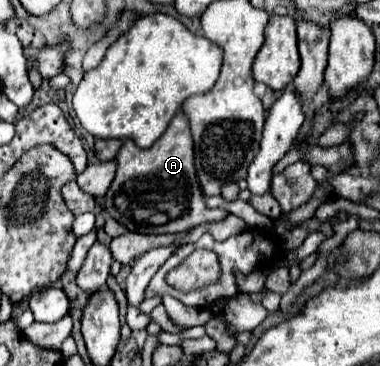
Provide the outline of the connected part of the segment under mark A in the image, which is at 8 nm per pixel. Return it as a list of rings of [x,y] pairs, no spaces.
[[[178,113],[170,121],[170,127],[150,149],[140,149],[132,141],[124,141],[116,155],[116,165],[116,177],[104,195],[104,203],[108,215],[128,227],[128,231],[146,235],[182,233],[202,223],[222,221],[228,215],[226,209],[208,211],[204,205],[206,199],[200,191],[194,171],[194,145],[190,125],[184,113]]]

